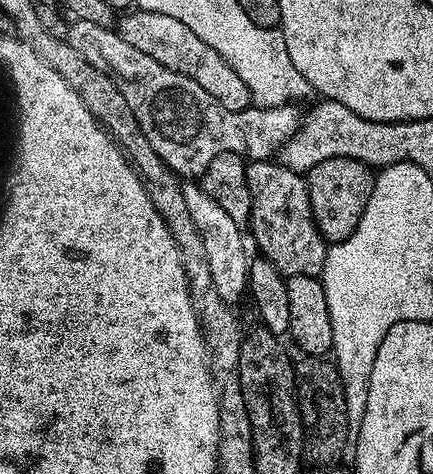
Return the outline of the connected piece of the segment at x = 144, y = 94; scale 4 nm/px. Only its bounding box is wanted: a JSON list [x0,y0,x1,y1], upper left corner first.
[68,20,300,177]

